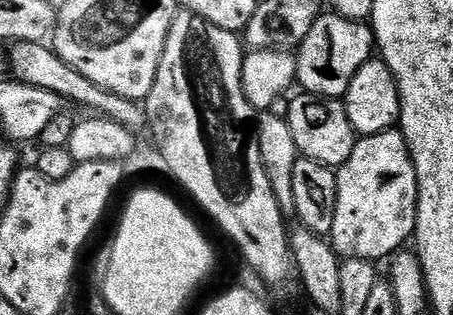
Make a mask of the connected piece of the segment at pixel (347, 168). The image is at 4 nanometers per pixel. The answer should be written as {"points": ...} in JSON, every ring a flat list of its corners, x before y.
{"points":[[386,130,384,132,377,133,374,136,359,138,354,145,352,155,345,163,339,166,337,173,335,174,337,179,337,191,336,199,334,200,331,212,331,223,330,232,328,234,331,248,336,252,339,258,364,258,369,261,377,261,384,257,384,259,389,258,392,254,395,254,398,250,401,250,406,242,414,234,414,213,417,209,417,192,418,192,418,180,415,178,414,164,411,163,410,150,406,146,406,141,403,139,401,132,399,130]]}

